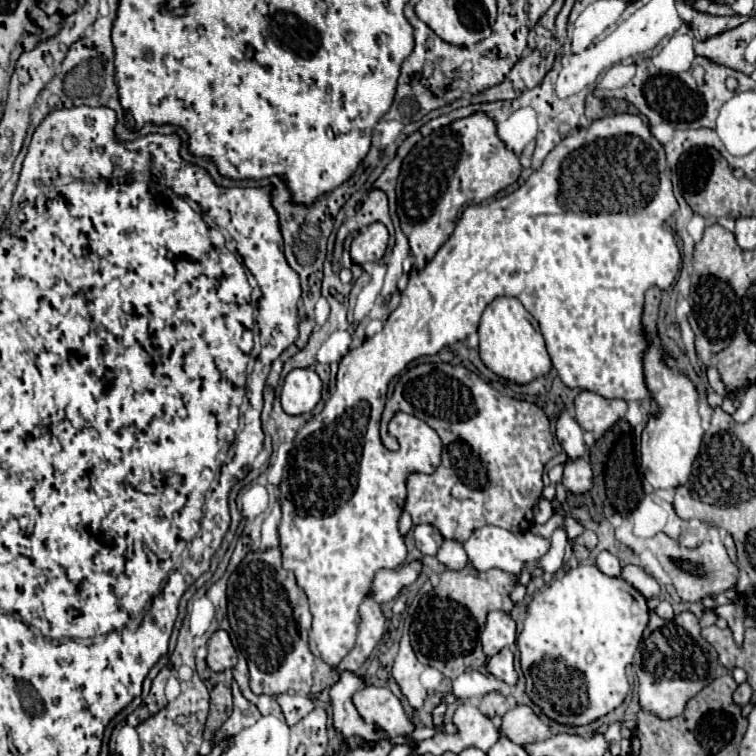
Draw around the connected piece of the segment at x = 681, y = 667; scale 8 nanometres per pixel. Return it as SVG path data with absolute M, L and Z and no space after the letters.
M651 612L633 664L639 680L641 710L663 720L679 716L687 700L691 700L699 690L713 682L713 678L725 674L725 668L717 662L717 652L701 636L699 618L691 612L681 612L673 620L663 620Z

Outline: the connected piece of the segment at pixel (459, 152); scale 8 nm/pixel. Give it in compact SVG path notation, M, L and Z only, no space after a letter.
M477 112L429 134L407 154L397 180L397 216L409 240L415 268L421 270L451 236L467 204L483 204L521 174L519 158L505 150L491 118Z

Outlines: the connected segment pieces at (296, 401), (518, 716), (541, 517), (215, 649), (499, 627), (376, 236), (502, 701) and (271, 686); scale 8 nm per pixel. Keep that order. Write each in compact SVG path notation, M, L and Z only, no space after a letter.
M313 368L291 370L281 390L281 406L287 414L299 416L311 412L321 400L321 380Z
M519 704L503 716L501 732L515 744L539 742L551 736L551 728L527 704Z
M541 500L537 506L535 506L535 524L543 524L547 522L549 518L553 516L553 506L549 500Z
M217 630L209 644L207 644L207 664L211 670L215 672L223 672L227 668L233 668L237 664L237 654L235 654L235 648L229 640L229 634L225 630Z
M491 612L489 614L487 626L479 636L483 652L489 658L495 656L497 652L501 652L503 648L511 646L515 642L515 638L517 638L515 622L511 620L509 614L501 614L501 612Z
M381 222L367 226L367 230L359 232L351 242L351 260L353 264L367 264L377 262L383 258L389 242L389 232Z
M489 692L479 700L479 710L483 714L493 714L493 716L503 716L509 710L507 698L499 692Z
M269 548L265 552L249 552L241 566L229 576L227 584L227 602L229 602L229 624L237 638L237 646L249 664L249 684L255 694L277 696L289 690L317 694L327 690L337 682L337 674L325 666L317 656L311 654L307 646L307 634L311 628L311 612L305 592L297 586L295 576L281 566L281 550Z

